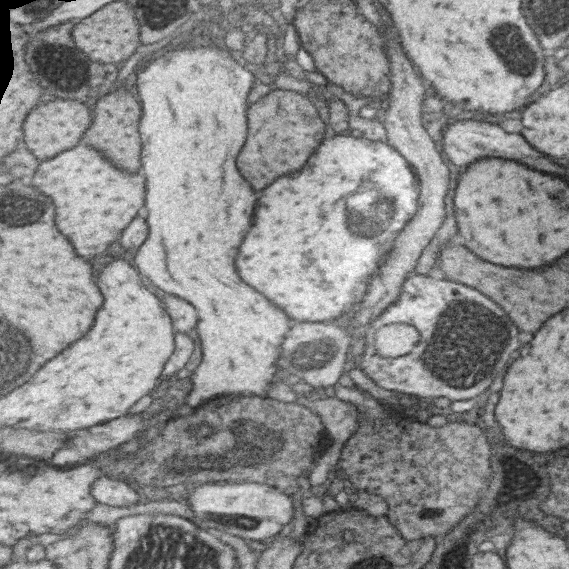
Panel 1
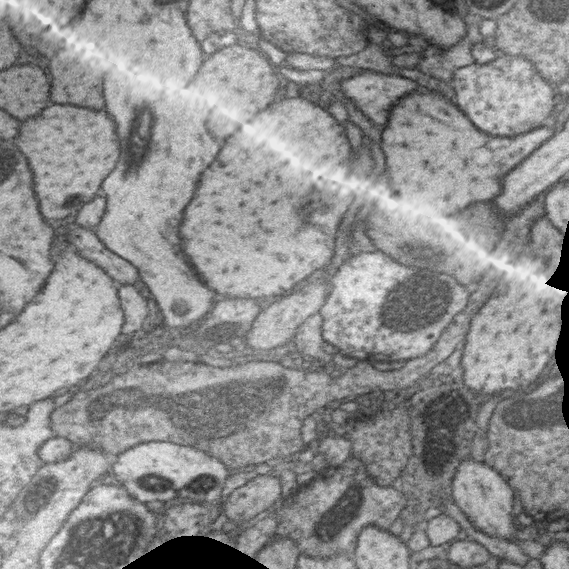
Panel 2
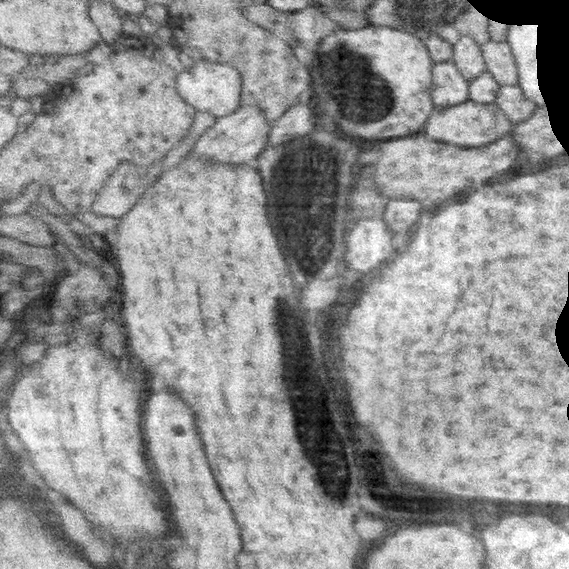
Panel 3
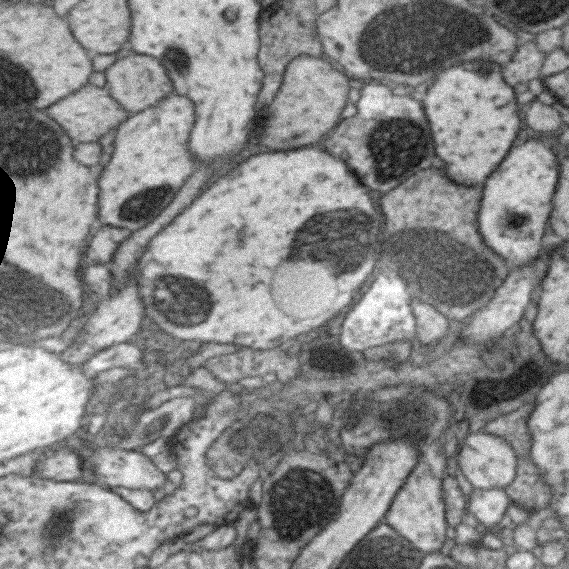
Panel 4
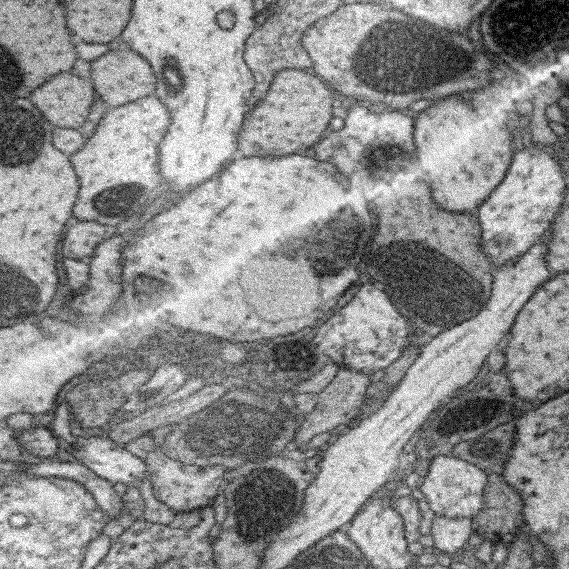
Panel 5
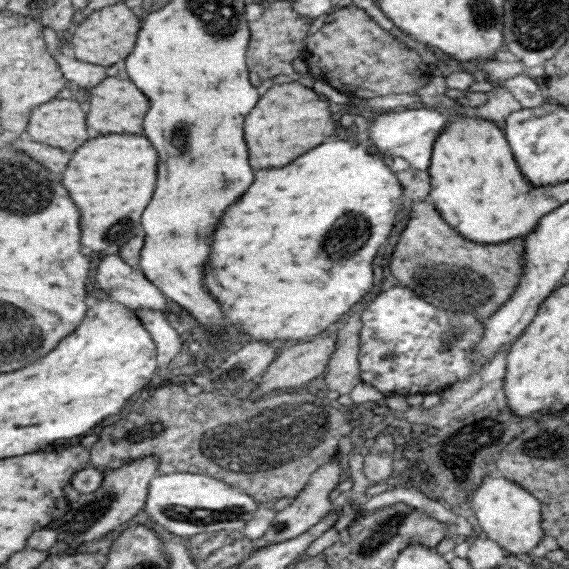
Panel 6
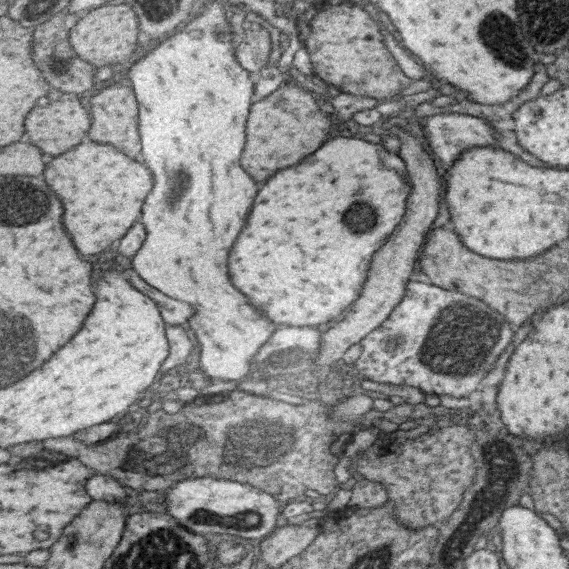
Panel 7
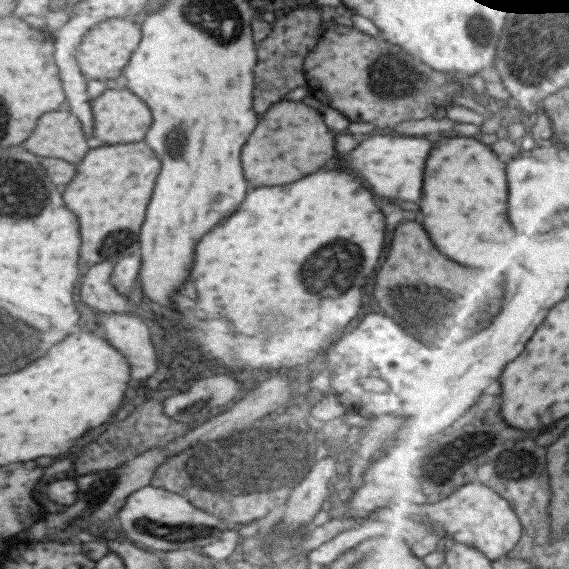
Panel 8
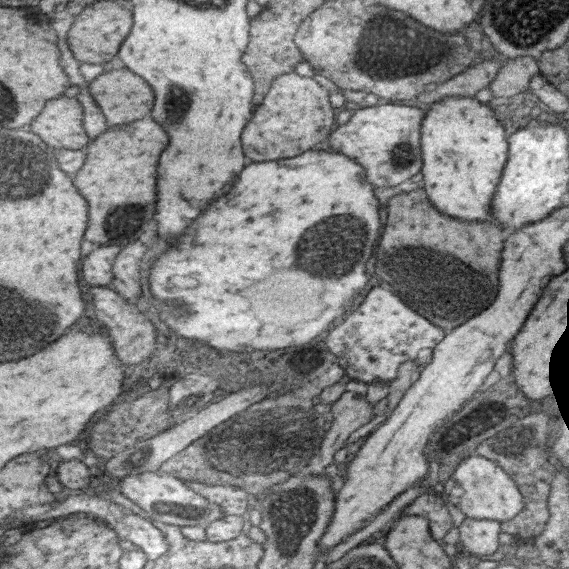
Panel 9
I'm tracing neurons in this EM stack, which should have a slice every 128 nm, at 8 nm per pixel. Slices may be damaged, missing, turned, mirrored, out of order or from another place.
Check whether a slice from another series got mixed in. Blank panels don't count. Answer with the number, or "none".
3

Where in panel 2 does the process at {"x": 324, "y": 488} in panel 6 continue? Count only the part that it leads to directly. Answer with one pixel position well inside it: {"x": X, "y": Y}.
{"x": 263, "y": 493}

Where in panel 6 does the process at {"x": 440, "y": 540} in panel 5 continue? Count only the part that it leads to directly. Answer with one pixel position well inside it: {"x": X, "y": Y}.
{"x": 483, "y": 553}

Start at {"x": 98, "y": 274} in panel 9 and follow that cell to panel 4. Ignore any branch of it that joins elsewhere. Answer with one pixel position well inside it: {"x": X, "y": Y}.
{"x": 106, "y": 245}

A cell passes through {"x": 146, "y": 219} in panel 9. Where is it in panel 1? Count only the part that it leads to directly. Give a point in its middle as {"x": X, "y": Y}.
{"x": 95, "y": 201}

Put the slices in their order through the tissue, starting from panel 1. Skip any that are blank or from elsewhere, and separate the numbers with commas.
1, 7, 2, 6, 8, 9, 5, 4

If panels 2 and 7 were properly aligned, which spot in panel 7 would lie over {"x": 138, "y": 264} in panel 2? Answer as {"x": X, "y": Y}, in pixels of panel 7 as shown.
{"x": 177, "y": 297}

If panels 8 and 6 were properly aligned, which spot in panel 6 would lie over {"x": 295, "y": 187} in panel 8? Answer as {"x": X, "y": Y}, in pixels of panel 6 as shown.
{"x": 298, "y": 164}

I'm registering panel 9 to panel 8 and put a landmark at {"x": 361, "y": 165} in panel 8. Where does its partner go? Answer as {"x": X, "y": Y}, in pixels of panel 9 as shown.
{"x": 363, "y": 139}

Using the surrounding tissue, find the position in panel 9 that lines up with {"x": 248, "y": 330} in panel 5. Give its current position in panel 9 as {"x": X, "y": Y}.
{"x": 257, "y": 342}

